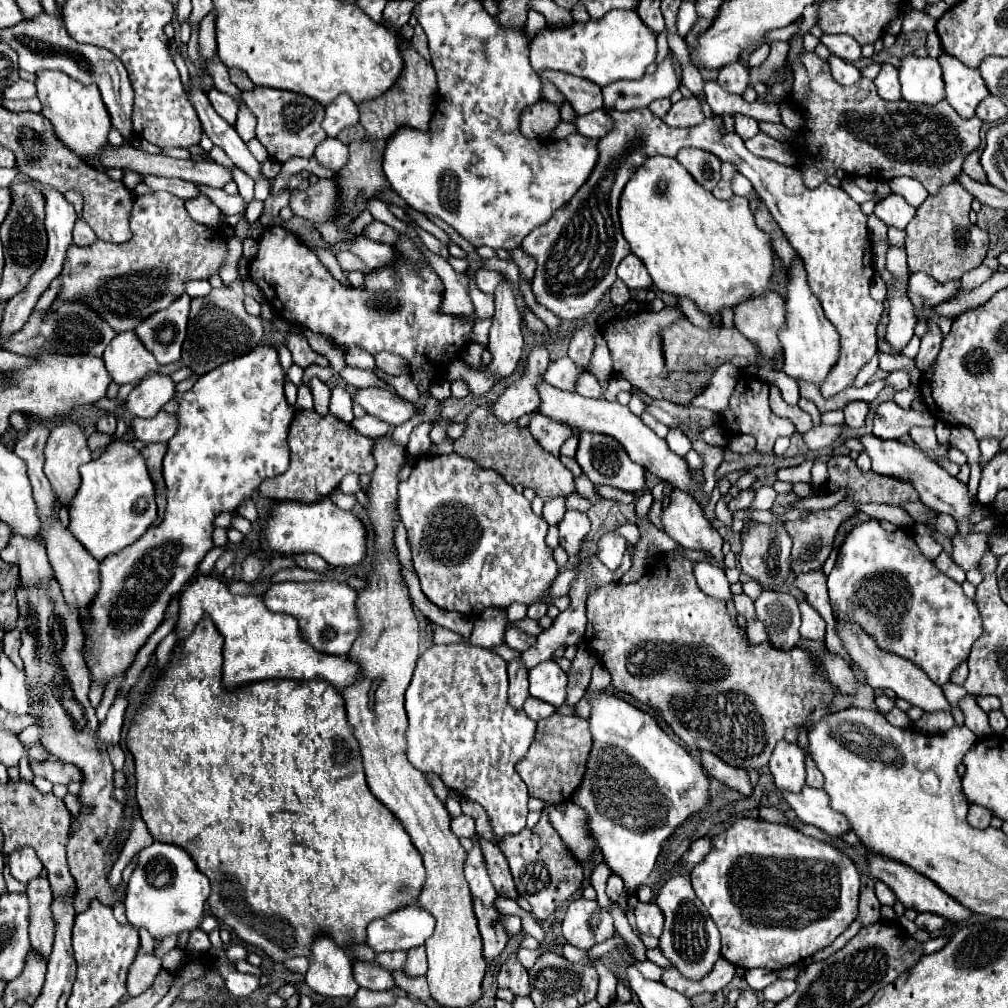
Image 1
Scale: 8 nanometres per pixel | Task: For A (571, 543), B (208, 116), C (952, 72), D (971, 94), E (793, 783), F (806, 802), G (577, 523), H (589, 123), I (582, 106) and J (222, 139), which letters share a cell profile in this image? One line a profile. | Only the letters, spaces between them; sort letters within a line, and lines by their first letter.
A G
B J
C D
E
F
H
I

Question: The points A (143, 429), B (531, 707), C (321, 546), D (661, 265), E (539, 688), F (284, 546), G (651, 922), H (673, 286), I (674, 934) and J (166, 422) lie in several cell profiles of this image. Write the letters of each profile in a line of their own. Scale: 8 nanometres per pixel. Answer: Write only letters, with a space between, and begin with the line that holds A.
A J
B
C F
D H
E
G
I

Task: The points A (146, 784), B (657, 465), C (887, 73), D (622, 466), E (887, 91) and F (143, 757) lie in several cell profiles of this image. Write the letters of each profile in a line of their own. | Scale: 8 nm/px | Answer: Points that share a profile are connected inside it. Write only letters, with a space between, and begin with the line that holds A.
A F
B
C E
D

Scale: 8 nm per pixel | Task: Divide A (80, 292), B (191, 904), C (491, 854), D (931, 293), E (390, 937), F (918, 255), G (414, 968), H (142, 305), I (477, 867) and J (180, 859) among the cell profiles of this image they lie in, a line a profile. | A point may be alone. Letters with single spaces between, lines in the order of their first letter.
A H
B J
C
D
E
F
G
I

